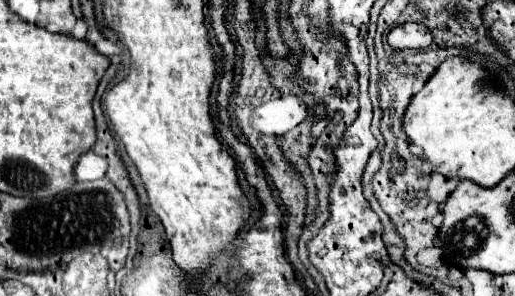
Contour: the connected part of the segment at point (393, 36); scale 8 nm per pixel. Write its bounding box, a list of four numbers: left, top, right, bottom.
[387,23,431,51]

